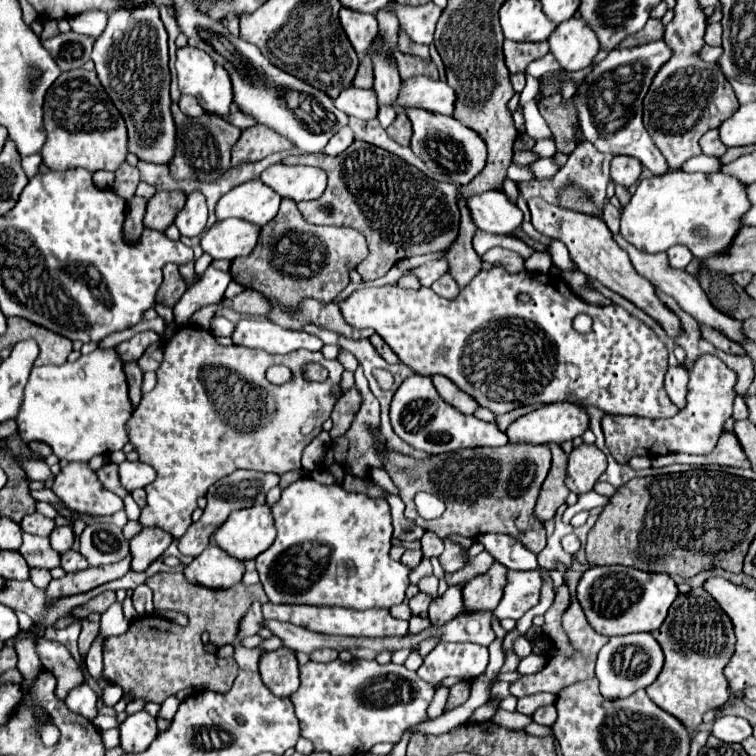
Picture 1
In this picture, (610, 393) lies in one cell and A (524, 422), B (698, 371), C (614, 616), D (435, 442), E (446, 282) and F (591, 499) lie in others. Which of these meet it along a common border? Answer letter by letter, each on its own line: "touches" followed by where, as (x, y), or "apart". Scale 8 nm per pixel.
A: touches (562, 401)
B: touches (641, 415)
C: apart
D: touches (422, 374)
E: touches (442, 295)
F: apart

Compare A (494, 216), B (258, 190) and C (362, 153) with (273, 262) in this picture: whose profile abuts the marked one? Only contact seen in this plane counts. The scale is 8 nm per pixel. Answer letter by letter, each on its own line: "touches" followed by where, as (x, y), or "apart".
A: apart
B: touches (275, 215)
C: touches (337, 226)

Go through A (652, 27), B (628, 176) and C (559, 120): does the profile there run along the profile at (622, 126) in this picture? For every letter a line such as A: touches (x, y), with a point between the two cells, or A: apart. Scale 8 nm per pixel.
A: touches (640, 45)
B: touches (631, 156)
C: touches (575, 113)

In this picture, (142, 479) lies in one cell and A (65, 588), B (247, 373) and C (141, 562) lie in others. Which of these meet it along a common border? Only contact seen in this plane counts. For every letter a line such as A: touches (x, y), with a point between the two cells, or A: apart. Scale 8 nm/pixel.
A: apart
B: touches (154, 471)
C: apart

